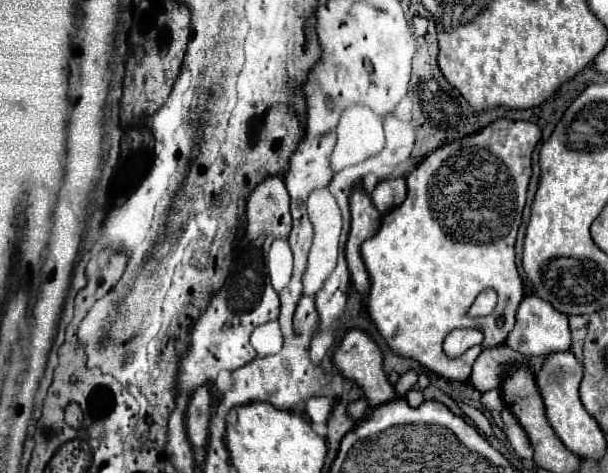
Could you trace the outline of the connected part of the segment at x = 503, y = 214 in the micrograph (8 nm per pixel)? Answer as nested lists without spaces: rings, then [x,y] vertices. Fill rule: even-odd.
[[[497,120],[497,122],[491,122],[489,126],[485,126],[483,130],[475,132],[473,136],[465,136],[465,140],[457,140],[453,144],[445,144],[441,146],[439,150],[431,152],[421,164],[417,164],[411,174],[405,178],[407,180],[407,200],[391,210],[389,214],[383,216],[381,220],[381,228],[379,232],[365,240],[365,244],[361,246],[361,256],[363,256],[363,262],[367,266],[367,272],[371,276],[371,292],[367,296],[367,310],[369,310],[369,316],[371,320],[375,322],[377,330],[381,332],[381,336],[385,338],[385,342],[395,350],[395,354],[399,356],[405,356],[405,358],[413,358],[415,362],[419,362],[423,368],[447,378],[447,380],[469,380],[471,376],[471,368],[479,356],[479,352],[465,352],[461,354],[459,358],[449,358],[445,352],[443,352],[443,340],[445,336],[453,330],[453,328],[475,328],[475,330],[481,330],[485,340],[481,344],[481,350],[487,348],[487,346],[499,346],[505,342],[507,334],[511,332],[511,328],[515,326],[515,312],[521,304],[521,300],[525,298],[525,290],[523,290],[523,280],[517,272],[517,264],[515,264],[515,238],[517,238],[517,230],[519,230],[519,224],[521,224],[521,214],[523,214],[523,208],[525,208],[525,198],[527,198],[527,184],[529,184],[529,178],[531,178],[531,154],[533,154],[533,148],[537,146],[541,138],[541,128],[533,122],[513,122],[513,120]],[[485,288],[493,288],[499,296],[499,302],[495,306],[495,310],[485,316],[485,318],[469,318],[467,316],[467,310],[469,306],[473,304],[473,300],[479,296],[481,290]]]

